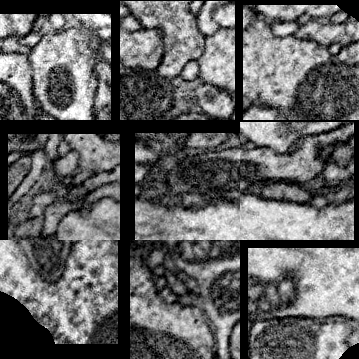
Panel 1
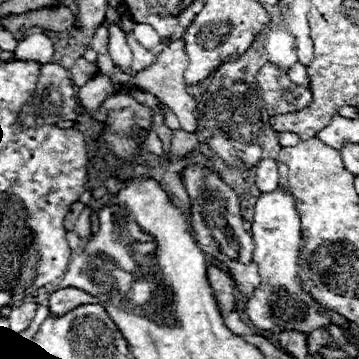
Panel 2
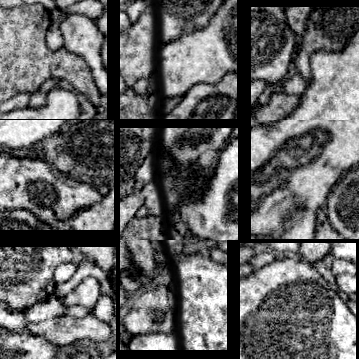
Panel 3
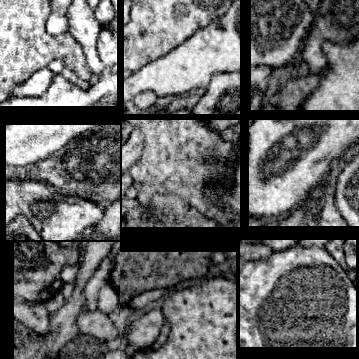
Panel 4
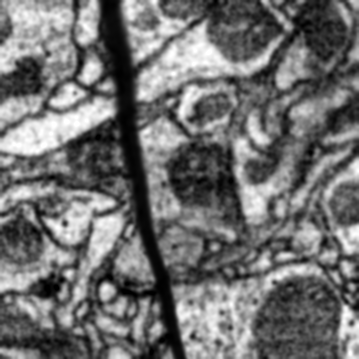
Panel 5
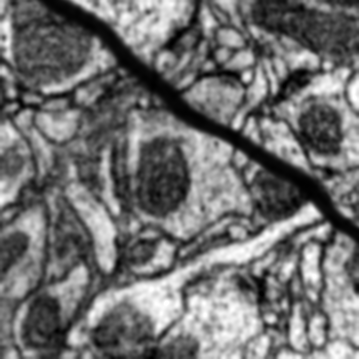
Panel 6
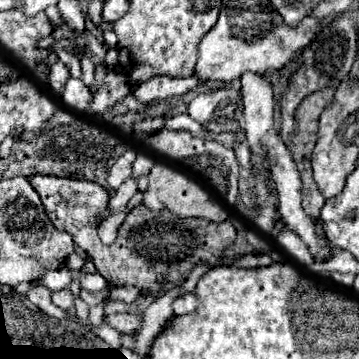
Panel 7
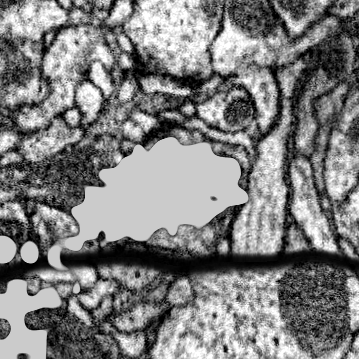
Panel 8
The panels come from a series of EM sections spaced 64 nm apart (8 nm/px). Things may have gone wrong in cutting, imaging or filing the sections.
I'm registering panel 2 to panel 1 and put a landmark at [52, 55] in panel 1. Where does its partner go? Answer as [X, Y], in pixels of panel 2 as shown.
[242, 9]

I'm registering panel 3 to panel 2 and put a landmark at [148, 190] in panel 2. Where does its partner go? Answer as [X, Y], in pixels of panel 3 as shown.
[182, 214]

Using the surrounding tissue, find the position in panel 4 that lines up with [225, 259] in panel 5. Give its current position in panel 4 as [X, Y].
[231, 269]

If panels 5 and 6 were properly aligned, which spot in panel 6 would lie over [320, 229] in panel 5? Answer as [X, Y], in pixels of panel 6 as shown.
[36, 135]

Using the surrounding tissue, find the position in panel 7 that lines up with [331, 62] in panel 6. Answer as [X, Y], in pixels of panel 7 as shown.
[9, 291]

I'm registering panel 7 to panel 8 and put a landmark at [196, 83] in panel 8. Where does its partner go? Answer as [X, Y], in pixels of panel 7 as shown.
[186, 78]

